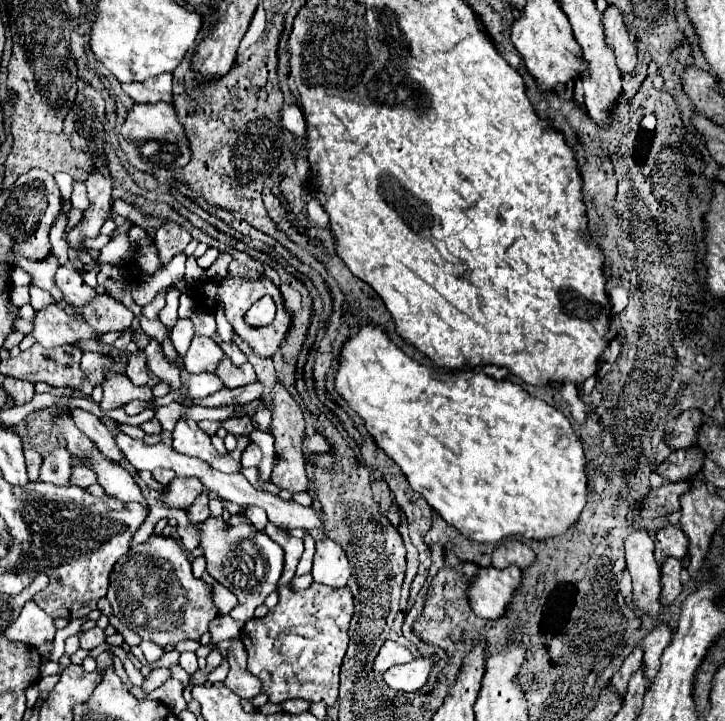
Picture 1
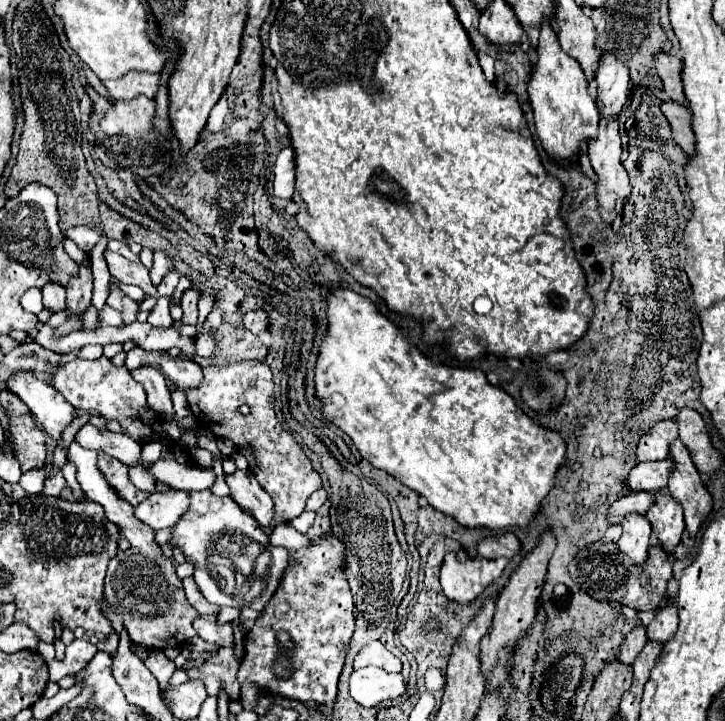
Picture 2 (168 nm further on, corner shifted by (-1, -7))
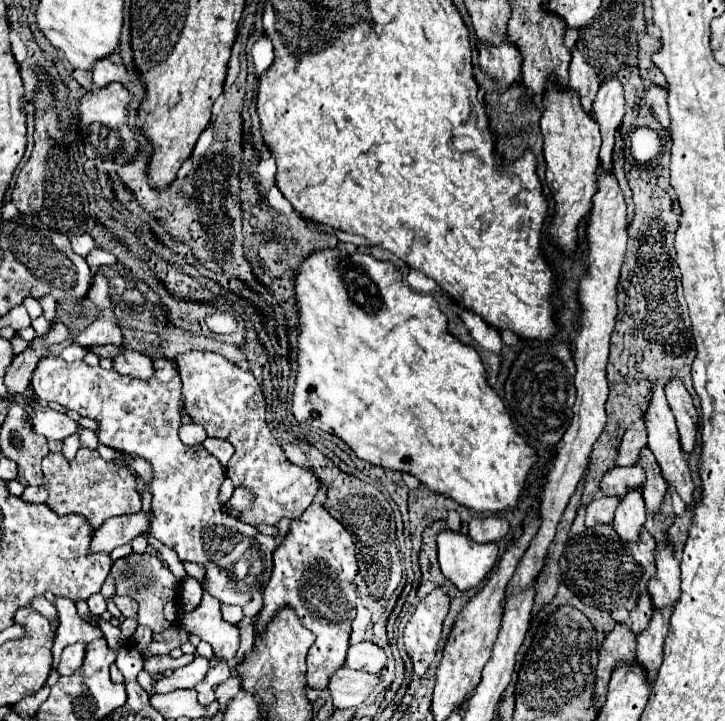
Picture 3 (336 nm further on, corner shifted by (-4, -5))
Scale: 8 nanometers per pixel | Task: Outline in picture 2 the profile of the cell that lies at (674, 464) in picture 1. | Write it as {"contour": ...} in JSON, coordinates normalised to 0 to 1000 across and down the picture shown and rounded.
{"contour":[[[891,639],[880,642],[863,662],[863,673],[869,681],[894,681],[902,684],[905,678],[921,675],[921,659],[927,653],[927,639]]]}

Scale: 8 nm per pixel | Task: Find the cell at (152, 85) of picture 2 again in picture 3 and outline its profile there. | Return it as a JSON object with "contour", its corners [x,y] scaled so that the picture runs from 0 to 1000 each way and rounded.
{"contour":[[[153,76],[153,82],[139,82],[128,93],[131,121],[148,121],[156,112],[175,115],[175,104],[178,104],[178,98],[175,98],[175,93],[164,76]]]}

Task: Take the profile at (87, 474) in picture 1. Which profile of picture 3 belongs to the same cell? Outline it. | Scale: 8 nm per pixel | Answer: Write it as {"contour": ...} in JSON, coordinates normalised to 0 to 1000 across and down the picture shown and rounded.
{"contour":[[[54,673],[54,675],[37,675],[29,687],[29,692],[40,695],[40,698],[62,698],[68,689],[68,681],[62,673]]]}

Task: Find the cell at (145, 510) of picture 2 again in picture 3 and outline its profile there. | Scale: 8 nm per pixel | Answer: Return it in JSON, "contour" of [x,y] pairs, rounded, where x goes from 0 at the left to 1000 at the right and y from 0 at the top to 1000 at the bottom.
{"contour":[[[192,709],[181,714],[164,714],[148,720],[134,736],[126,756],[126,764],[148,764],[153,767],[159,759],[170,753],[181,753],[189,742],[197,742],[208,734],[211,709]]]}

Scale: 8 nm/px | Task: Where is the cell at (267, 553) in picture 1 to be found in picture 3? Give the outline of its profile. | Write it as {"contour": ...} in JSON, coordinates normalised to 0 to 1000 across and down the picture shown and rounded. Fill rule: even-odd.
{"contour":[[[65,492],[46,515],[43,537],[54,556],[76,556],[114,578],[137,584],[137,612],[170,628],[200,634],[211,645],[211,700],[214,720],[206,742],[241,761],[250,778],[283,784],[280,817],[305,836],[338,839],[352,817],[363,817],[374,800],[374,775],[382,761],[379,745],[357,739],[349,728],[335,725],[302,698],[302,678],[313,662],[310,648],[280,617],[258,620],[250,614],[244,595],[250,589],[250,526],[244,509],[233,498],[214,498],[214,523],[206,531],[181,526],[156,512],[126,509],[117,501],[92,503],[84,495]],[[352,759],[363,778],[357,798],[335,803],[321,795],[327,775],[338,761]]]}

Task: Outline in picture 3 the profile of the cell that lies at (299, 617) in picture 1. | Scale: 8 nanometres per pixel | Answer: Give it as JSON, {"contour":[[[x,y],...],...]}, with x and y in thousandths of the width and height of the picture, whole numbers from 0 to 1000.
{"contour":[[[434,695],[423,703],[423,709],[404,720],[401,736],[396,739],[393,750],[379,761],[377,770],[377,798],[368,814],[363,817],[363,842],[357,853],[352,856],[352,881],[360,881],[363,872],[374,864],[374,859],[382,853],[385,845],[401,842],[407,853],[415,859],[418,870],[423,870],[429,878],[434,878],[434,892],[429,895],[423,906],[423,953],[429,956],[451,956],[457,936],[473,922],[481,900],[481,881],[484,881],[484,864],[490,859],[490,803],[492,798],[492,775],[490,775],[490,759],[481,736],[454,714],[446,698]]]}

